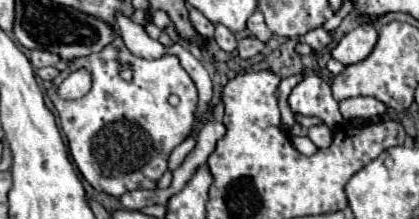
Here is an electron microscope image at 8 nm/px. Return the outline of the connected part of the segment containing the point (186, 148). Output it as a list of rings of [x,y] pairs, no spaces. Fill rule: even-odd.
[[[191,135],[191,137],[187,137],[179,147],[175,147],[175,149],[171,151],[169,161],[167,161],[167,167],[179,167],[179,165],[183,163],[183,159],[193,151],[193,147],[195,147],[195,137]]]

